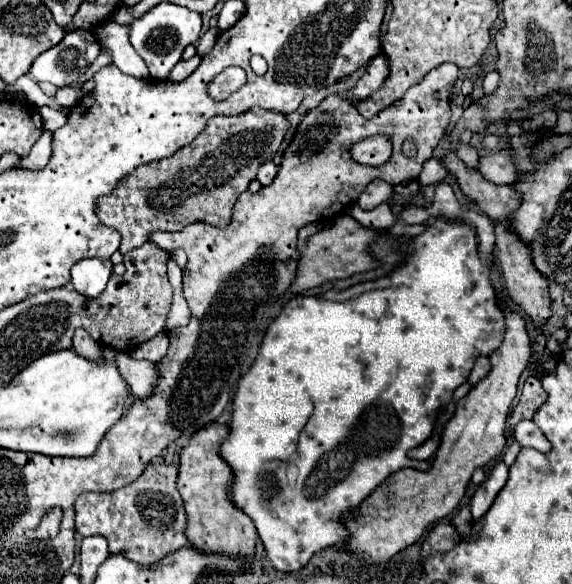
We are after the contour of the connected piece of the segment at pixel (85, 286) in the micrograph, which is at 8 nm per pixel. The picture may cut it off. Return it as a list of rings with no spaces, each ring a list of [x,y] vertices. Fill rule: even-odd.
[[[86,258],[72,266],[72,286],[76,292],[86,296],[100,296],[100,292],[106,288],[106,282],[112,274],[112,262],[110,260],[98,260],[98,258]]]

